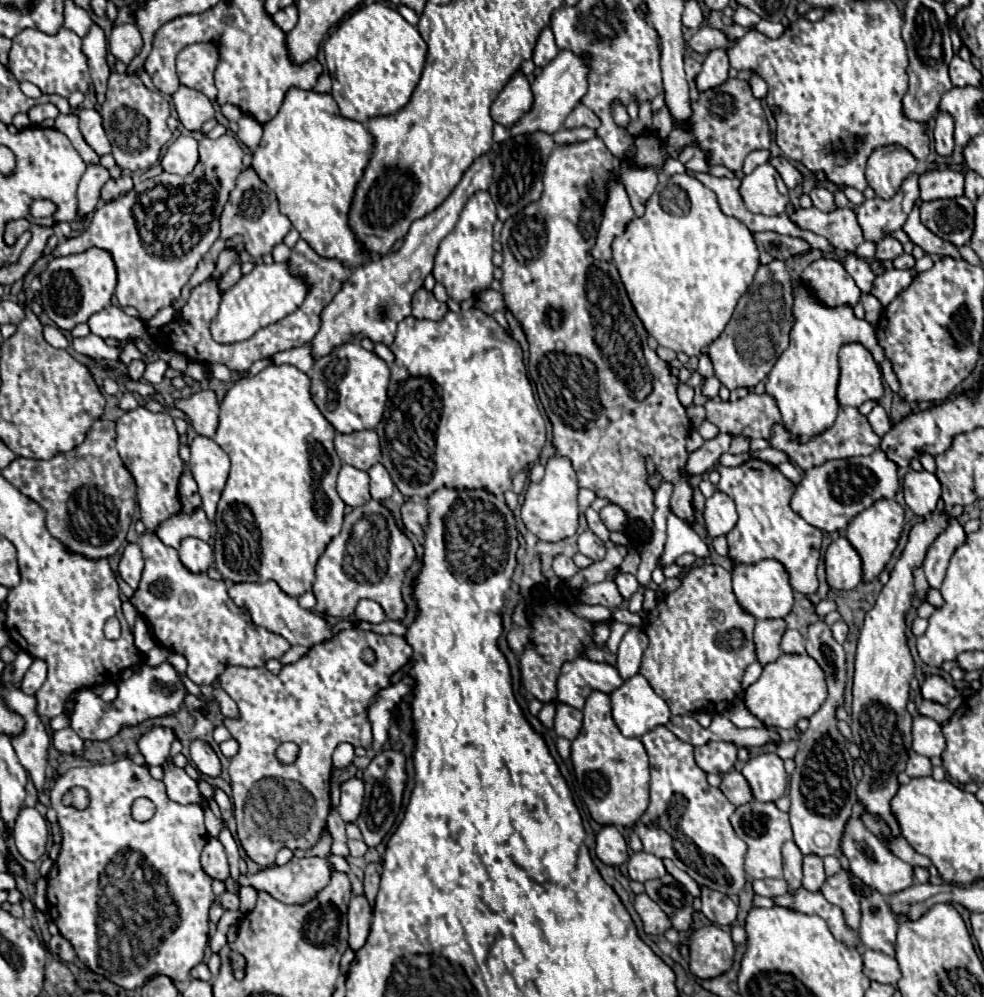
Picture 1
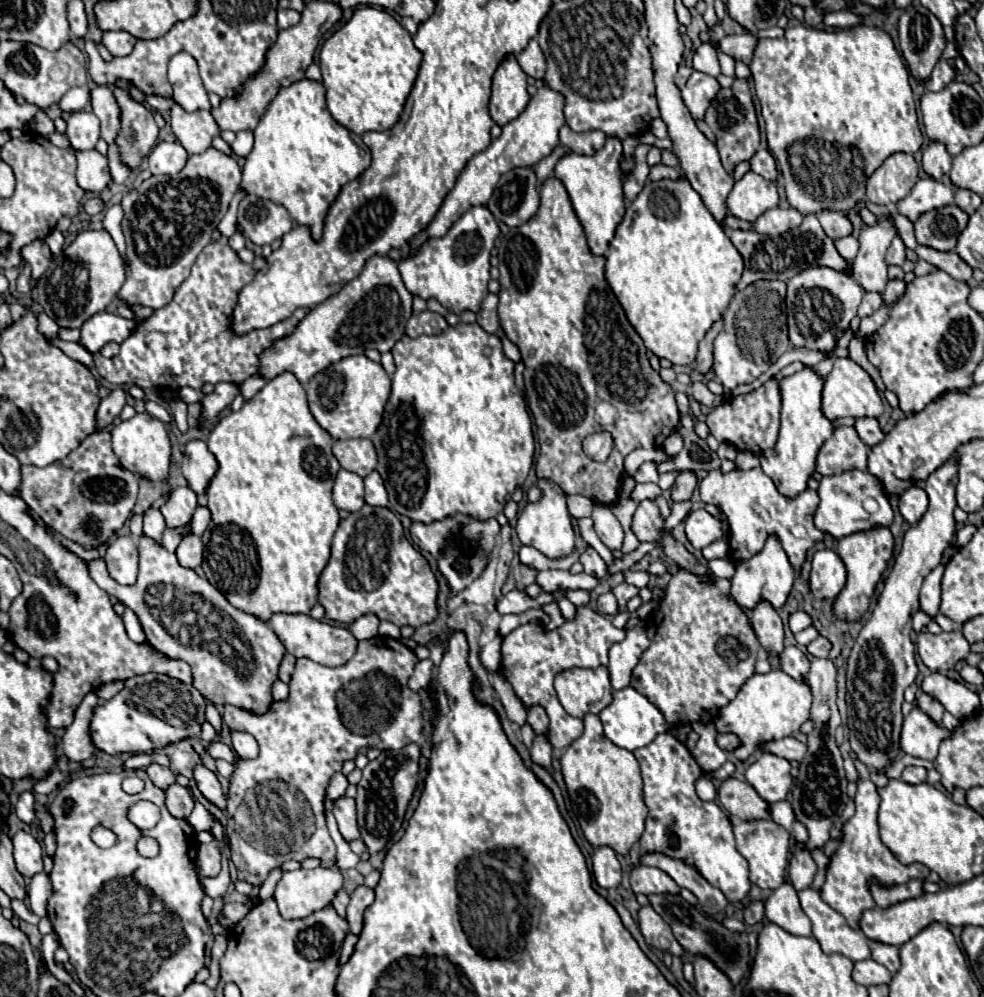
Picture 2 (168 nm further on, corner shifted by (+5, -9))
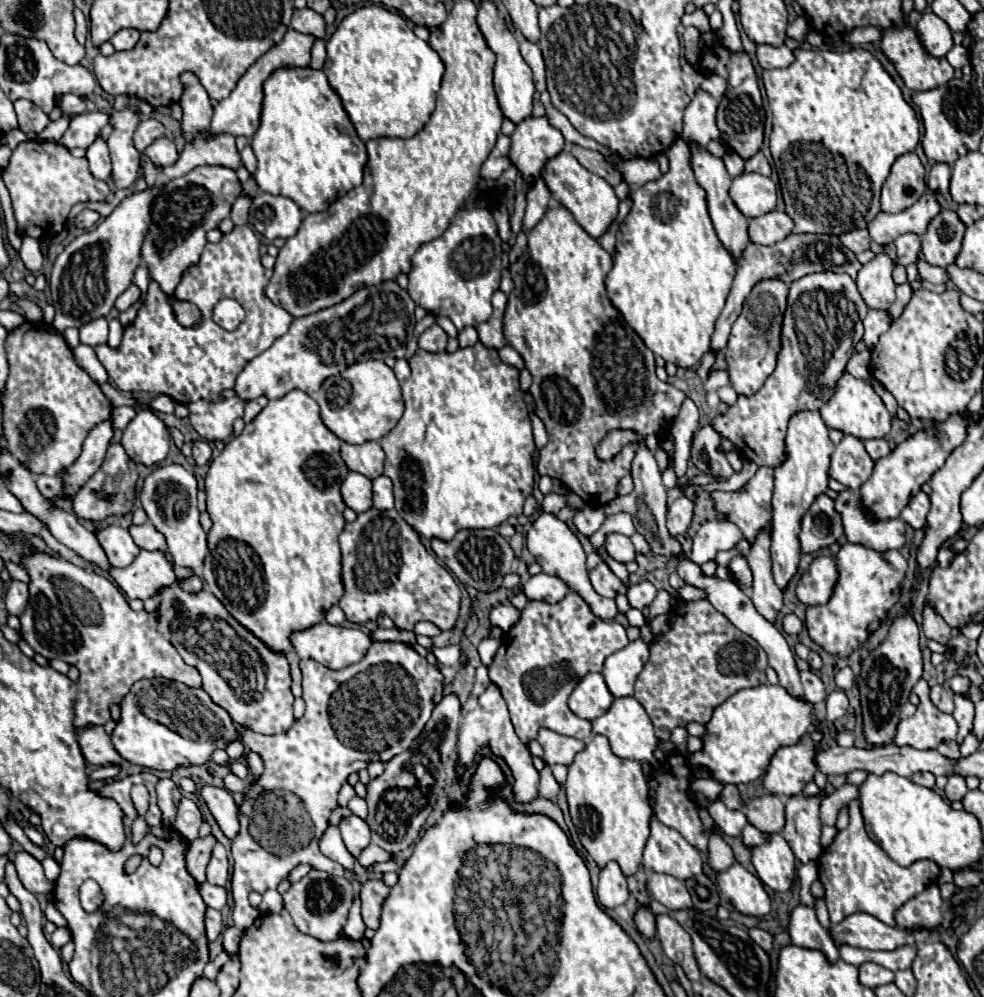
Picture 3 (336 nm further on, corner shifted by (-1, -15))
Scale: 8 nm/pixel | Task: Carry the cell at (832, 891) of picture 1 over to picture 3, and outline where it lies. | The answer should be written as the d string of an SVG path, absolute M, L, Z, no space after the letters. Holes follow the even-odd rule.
M856 799L848 803L848 811L850 811L850 825L844 831L840 831L832 841L832 845L828 845L818 857L818 875L826 889L824 901L830 911L830 921L832 925L836 925L844 917L862 911L880 919L890 927L896 927L894 913L898 911L898 907L902 907L914 895L922 893L928 885L934 885L938 881L940 867L930 859L920 859L914 861L910 867L900 867L882 851L878 843L874 843L866 835L864 819Z

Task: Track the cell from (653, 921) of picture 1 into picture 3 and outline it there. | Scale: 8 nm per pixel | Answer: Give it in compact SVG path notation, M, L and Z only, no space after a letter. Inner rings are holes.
M656 915L656 925L658 925L656 935L668 959L680 965L690 981L700 981L702 973L698 969L698 963L692 951L692 939L688 931L684 931L682 925L670 915Z

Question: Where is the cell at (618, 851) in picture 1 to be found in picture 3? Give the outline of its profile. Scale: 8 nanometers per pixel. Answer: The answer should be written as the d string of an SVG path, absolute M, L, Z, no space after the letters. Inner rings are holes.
M610 861L602 871L600 871L600 883L598 883L598 901L606 909L614 909L618 905L624 905L628 901L628 887L626 887L626 877L620 871L620 865Z

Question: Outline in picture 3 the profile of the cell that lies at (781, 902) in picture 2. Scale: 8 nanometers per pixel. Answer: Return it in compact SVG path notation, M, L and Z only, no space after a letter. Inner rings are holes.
M798 905L790 913L788 933L790 933L794 945L818 949L818 951L822 951L826 955L826 959L830 959L830 963L836 963L840 959L836 945L832 943L828 931L818 923L816 913L814 913L812 907Z

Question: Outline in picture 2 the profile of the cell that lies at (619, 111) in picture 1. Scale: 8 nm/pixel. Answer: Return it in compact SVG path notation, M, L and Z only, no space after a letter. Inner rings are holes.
M608 137L606 145L596 151L592 157L584 157L578 153L570 153L562 157L554 169L554 175L564 183L574 211L584 225L586 237L588 237L588 247L592 255L604 255L618 223L624 217L624 191L622 191L622 181L620 181L620 167L618 159L622 155L622 141L618 137Z

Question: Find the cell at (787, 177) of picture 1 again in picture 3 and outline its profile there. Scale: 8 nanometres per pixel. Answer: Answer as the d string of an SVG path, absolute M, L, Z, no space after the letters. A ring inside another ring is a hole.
M758 151L754 157L750 157L746 161L744 173L752 173L752 171L760 173L760 175L770 175L770 165L768 165L768 161L766 161L766 157L764 157L762 151Z

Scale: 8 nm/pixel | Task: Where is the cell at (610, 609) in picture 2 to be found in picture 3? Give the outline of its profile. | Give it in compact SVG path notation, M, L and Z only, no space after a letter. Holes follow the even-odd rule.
M542 513L532 523L532 527L526 535L526 545L528 545L528 551L534 555L536 563L542 567L542 571L562 579L574 593L578 593L588 603L588 607L590 607L590 611L594 611L594 615L598 615L600 619L614 619L618 615L616 603L612 599L600 597L592 589L588 569L586 569L586 553L578 541L578 537L568 529L568 525L564 521L556 519L552 513Z

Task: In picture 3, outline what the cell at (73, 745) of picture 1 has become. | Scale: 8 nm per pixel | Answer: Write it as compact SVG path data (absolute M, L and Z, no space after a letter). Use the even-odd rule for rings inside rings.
M90 725L78 733L78 743L88 763L92 765L118 765L120 755L114 751L110 737L106 735L102 725Z

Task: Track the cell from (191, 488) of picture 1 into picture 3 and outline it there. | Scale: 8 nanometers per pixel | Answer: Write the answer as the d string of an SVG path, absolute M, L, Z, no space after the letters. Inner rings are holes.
M164 465L156 467L142 485L142 491L138 495L142 509L148 515L148 521L164 535L168 553L172 555L174 563L180 567L190 567L192 571L202 569L204 557L208 553L206 547L206 533L200 527L200 511L196 507L196 477L186 471L182 465Z

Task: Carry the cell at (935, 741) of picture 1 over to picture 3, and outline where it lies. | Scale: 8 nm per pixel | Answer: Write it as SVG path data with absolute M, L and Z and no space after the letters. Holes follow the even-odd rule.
M918 679L914 691L920 697L918 711L898 723L894 743L912 745L916 749L936 749L940 741L956 739L958 723L952 715L942 713L938 707L934 707L928 697L928 683L924 679Z

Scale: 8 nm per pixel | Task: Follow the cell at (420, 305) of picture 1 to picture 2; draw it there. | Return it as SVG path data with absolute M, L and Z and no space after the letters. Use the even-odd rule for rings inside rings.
M422 311L418 315L412 315L406 323L406 335L408 337L420 337L420 335L438 335L448 327L446 319L440 313L434 311Z

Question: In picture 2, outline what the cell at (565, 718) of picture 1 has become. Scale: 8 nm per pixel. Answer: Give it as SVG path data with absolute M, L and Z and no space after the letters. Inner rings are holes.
M578 607L576 619L566 621L562 627L544 633L540 625L522 625L508 633L502 641L502 667L500 671L512 683L516 695L527 711L532 705L542 705L550 717L548 741L554 749L568 747L584 731L582 719L576 719L564 711L554 688L554 677L562 669L570 667L600 667L608 663L608 649L624 639L624 629L616 629L608 617L592 611L590 607Z

